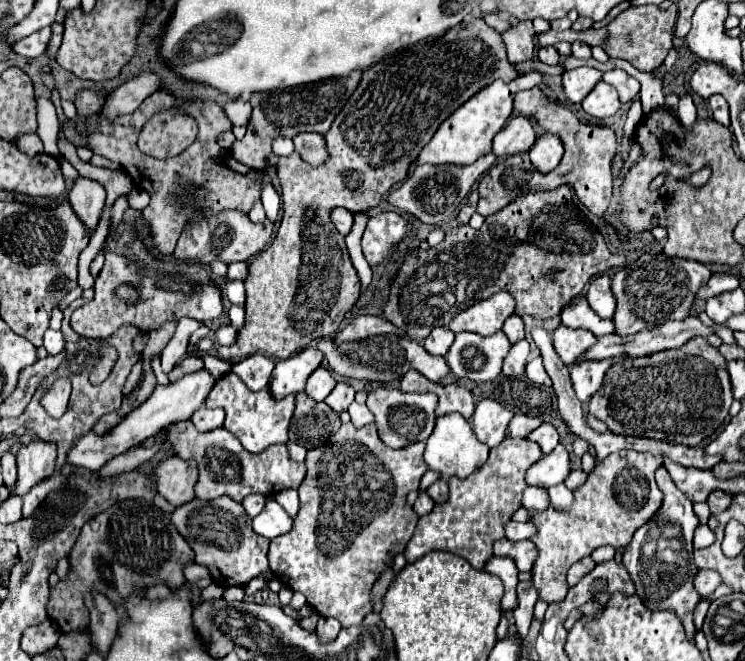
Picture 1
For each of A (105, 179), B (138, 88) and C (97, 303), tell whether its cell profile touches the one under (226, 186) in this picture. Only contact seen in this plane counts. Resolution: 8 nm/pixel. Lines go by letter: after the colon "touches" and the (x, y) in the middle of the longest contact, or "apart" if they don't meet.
A: touches (129, 176)
B: touches (130, 112)
C: touches (163, 258)

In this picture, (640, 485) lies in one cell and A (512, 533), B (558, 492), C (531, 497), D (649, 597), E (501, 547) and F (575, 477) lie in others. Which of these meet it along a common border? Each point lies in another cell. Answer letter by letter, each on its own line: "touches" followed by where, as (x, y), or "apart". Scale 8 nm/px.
A: touches (536, 527)
B: touches (567, 509)
C: touches (540, 510)
D: touches (659, 507)
E: touches (536, 552)
F: touches (582, 484)

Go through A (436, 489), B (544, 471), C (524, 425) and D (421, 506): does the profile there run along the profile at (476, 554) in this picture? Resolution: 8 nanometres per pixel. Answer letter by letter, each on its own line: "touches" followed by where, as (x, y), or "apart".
A: touches (448, 494)
B: touches (529, 467)
C: touches (517, 437)
D: touches (428, 512)

